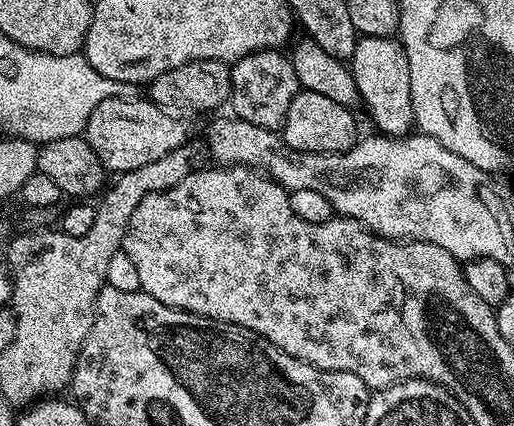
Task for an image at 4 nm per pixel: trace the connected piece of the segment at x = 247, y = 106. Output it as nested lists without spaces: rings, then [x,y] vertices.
[[[283,51],[251,52],[231,65],[232,95],[231,115],[238,120],[245,120],[254,126],[273,130],[283,129],[290,102],[300,91],[298,74],[294,74],[291,59]]]

